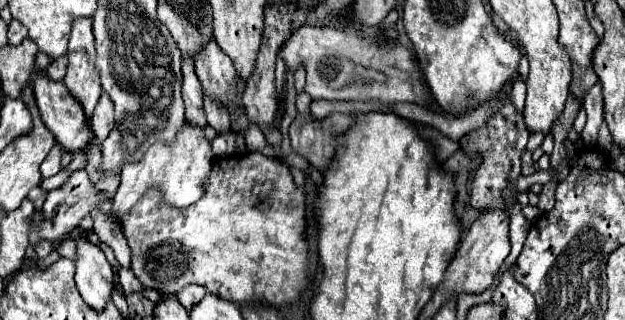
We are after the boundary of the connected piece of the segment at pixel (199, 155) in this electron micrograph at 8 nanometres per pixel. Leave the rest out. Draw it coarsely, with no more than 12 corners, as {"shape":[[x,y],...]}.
{"shape":[[186,125],[124,165],[112,219],[132,213],[148,189],[186,209],[206,193],[214,153]]}

